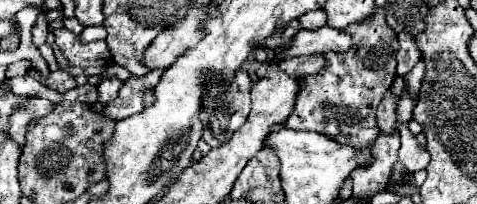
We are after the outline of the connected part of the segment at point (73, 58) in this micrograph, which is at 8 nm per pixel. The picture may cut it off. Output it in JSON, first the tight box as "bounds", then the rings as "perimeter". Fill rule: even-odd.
{"bounds":[54,29,112,68],"perimeter":[[[54,29],[56,43],[64,57],[73,66],[88,68],[90,66],[106,67],[112,61],[106,41],[80,43],[78,37],[68,29]]]}

